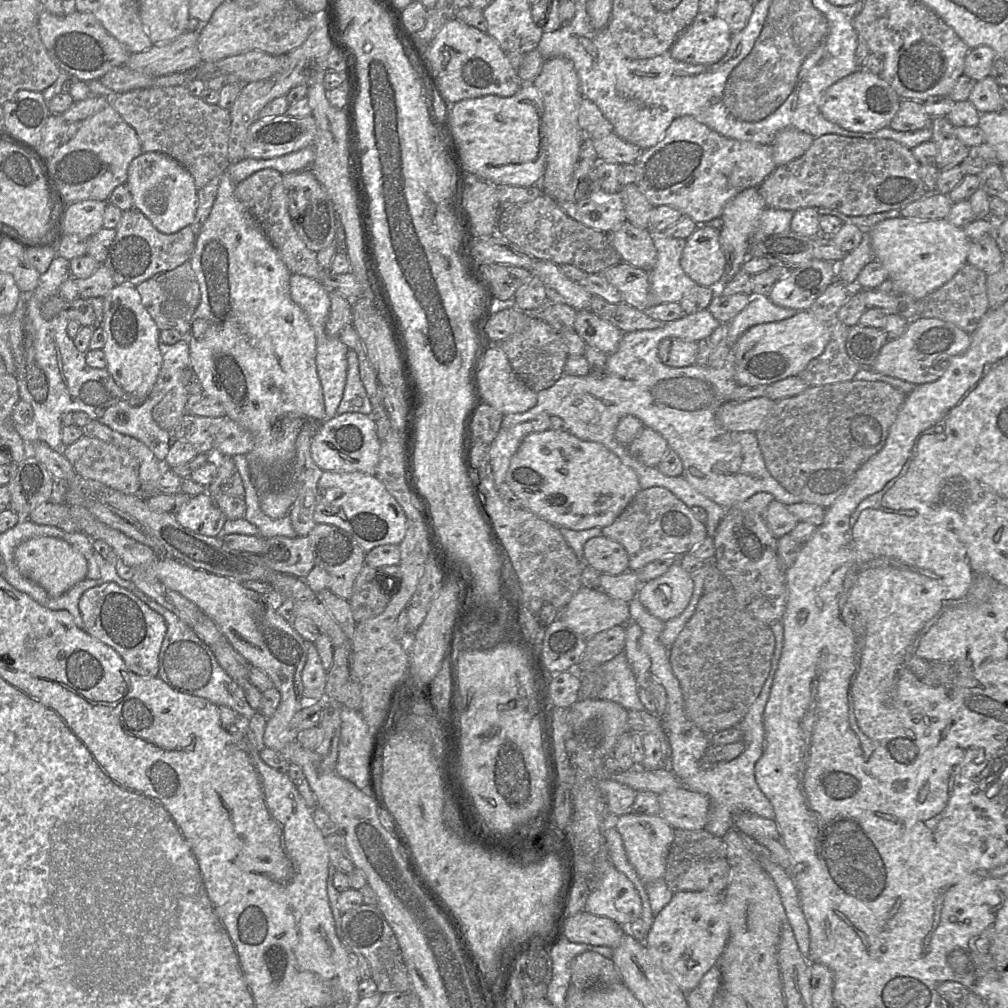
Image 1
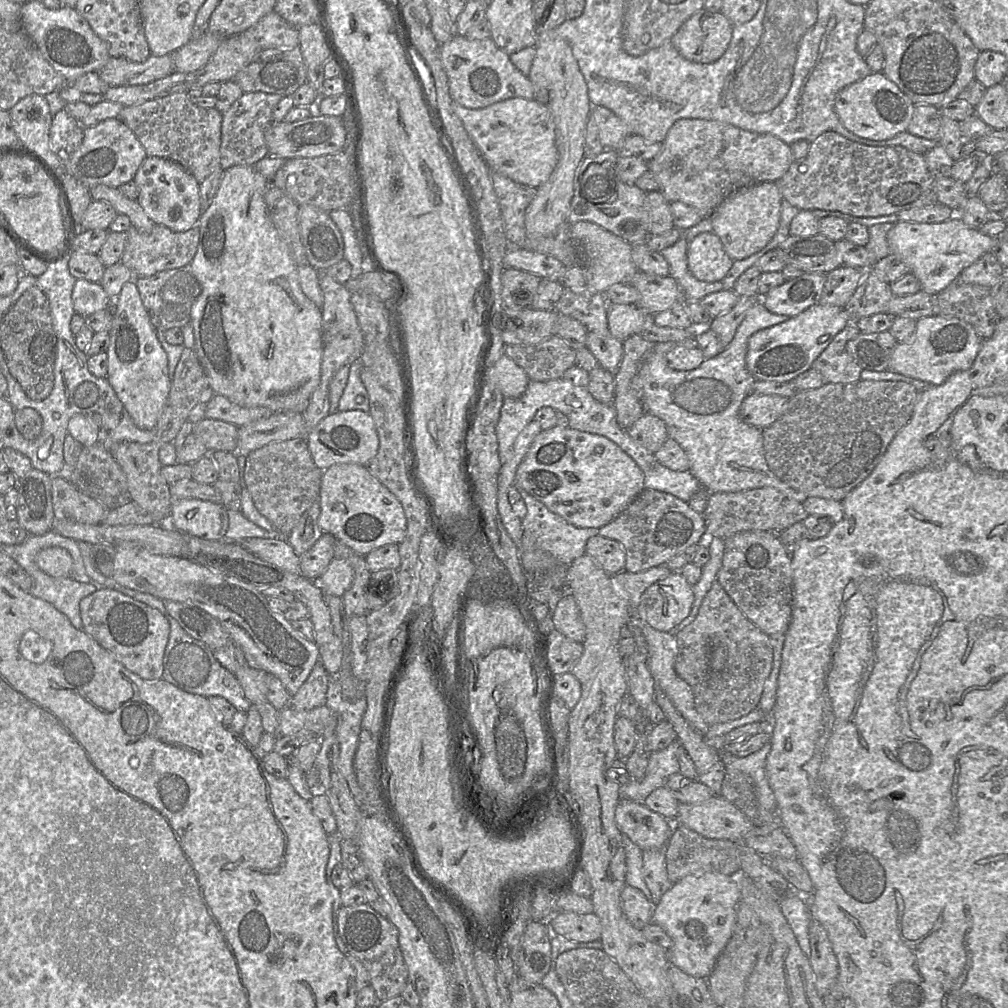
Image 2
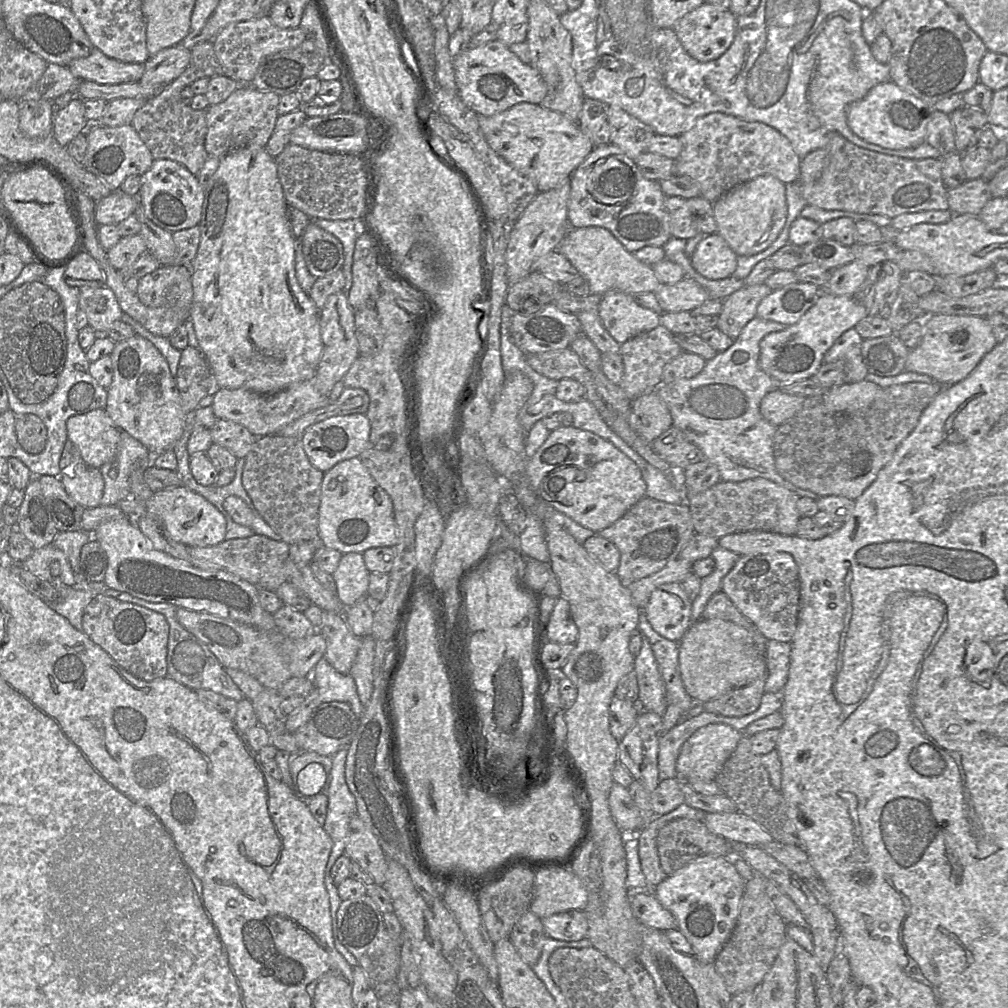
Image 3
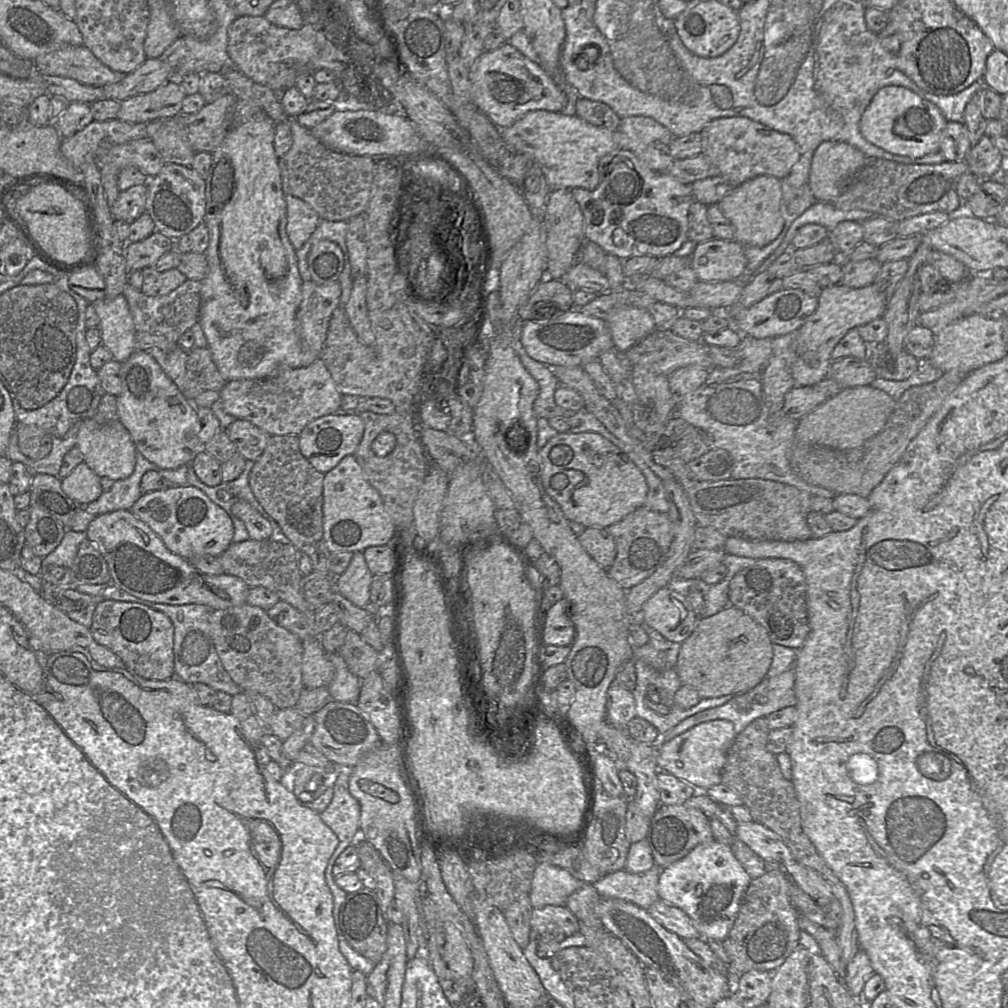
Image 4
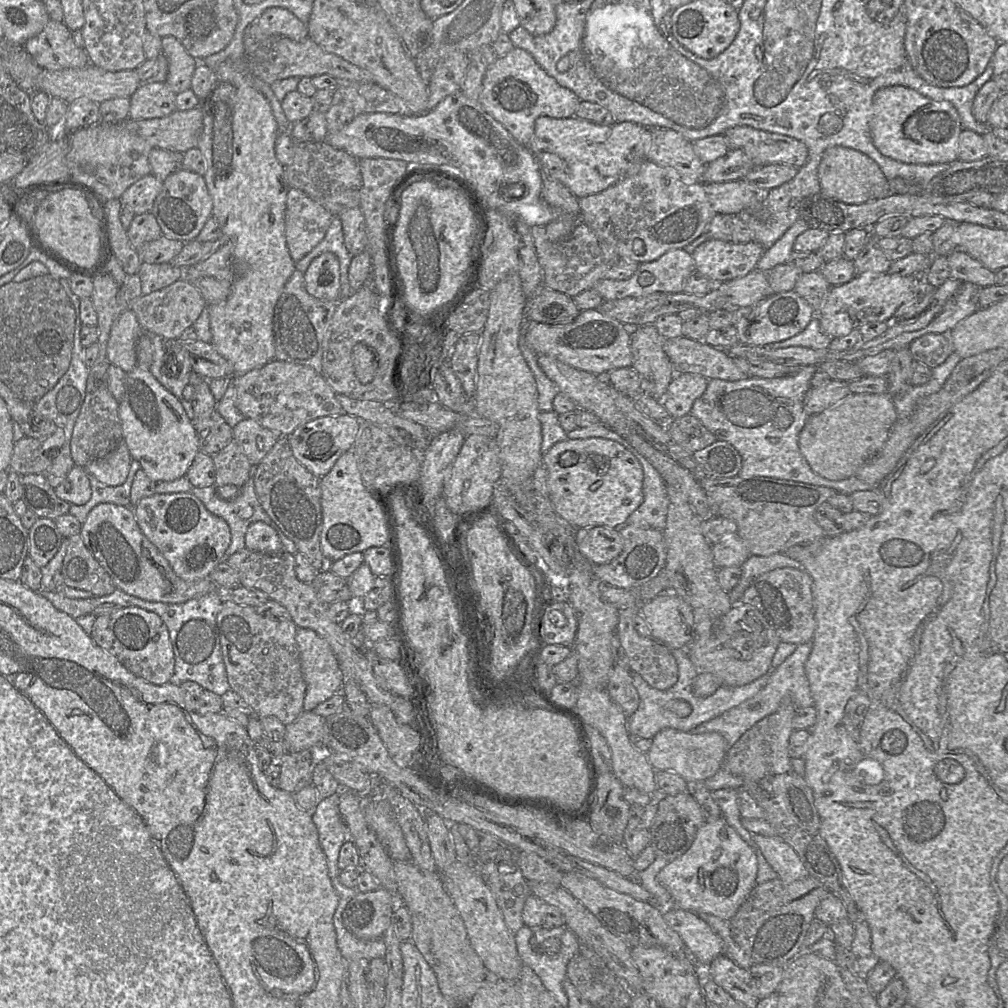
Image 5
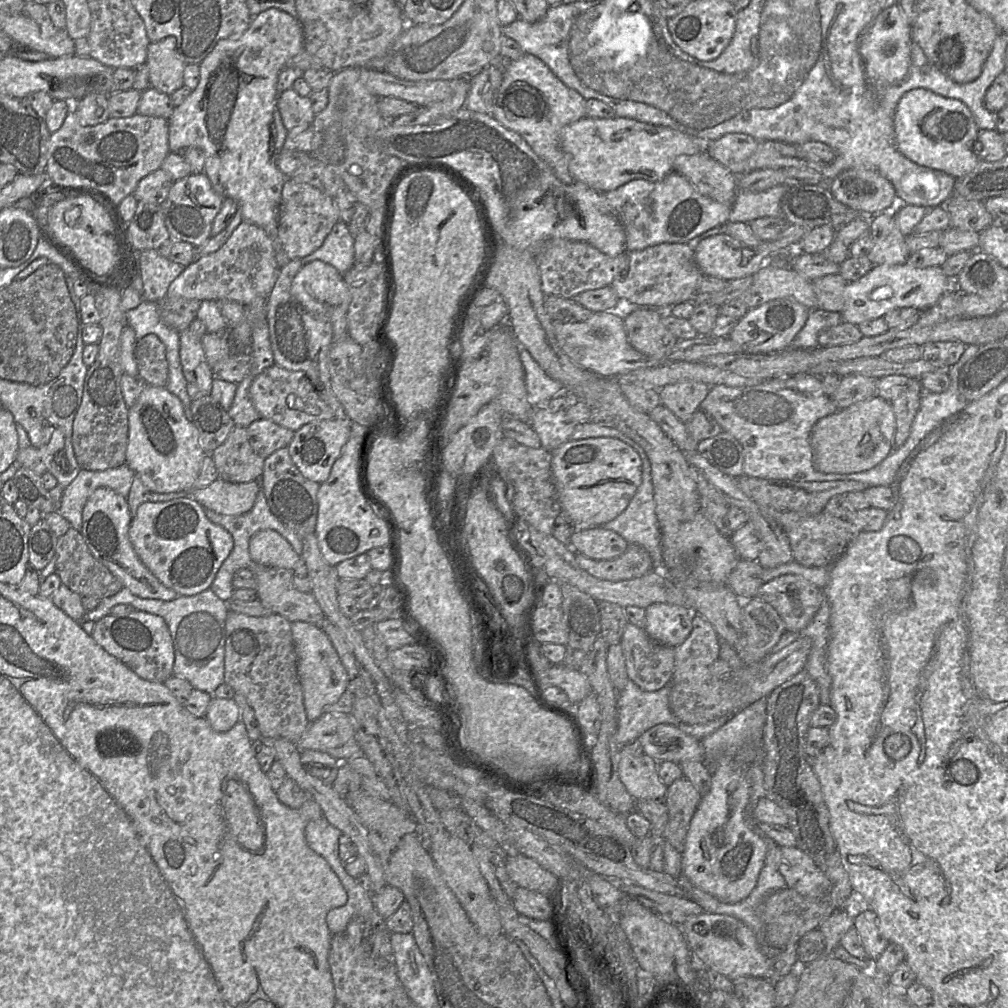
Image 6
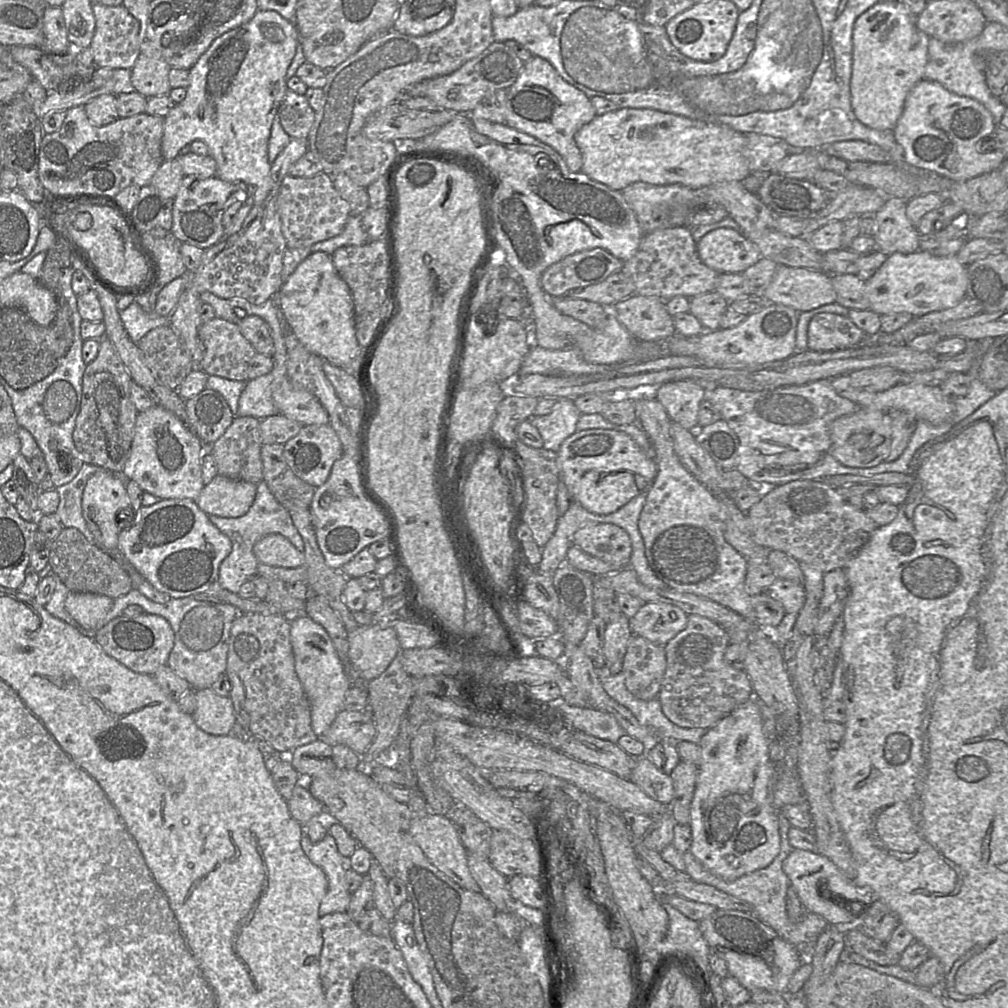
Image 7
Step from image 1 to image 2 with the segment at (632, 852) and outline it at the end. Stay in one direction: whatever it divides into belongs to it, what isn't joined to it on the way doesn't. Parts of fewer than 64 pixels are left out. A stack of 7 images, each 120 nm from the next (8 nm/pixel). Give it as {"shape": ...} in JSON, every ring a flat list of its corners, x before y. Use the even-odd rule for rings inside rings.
{"shape":[[620,799,615,809,615,821,619,830,642,851,663,847,666,850,672,833,668,820,644,804,629,799]]}

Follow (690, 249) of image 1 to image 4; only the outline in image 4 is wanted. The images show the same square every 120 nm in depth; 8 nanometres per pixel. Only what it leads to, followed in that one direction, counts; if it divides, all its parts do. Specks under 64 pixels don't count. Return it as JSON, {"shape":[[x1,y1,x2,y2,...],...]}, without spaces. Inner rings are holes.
{"shape":[[711,238,696,244,689,266,698,281,733,281,745,271,747,260,744,248,734,239]]}

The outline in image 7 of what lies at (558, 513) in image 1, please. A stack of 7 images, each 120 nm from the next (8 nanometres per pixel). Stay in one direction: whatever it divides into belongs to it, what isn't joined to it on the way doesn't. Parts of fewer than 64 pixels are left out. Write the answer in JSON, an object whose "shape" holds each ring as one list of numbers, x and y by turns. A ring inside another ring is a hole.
{"shape":[[614,430,577,431,563,442,557,455,559,480,566,485,571,499,598,515,611,514,641,493,648,494,658,473,654,459,649,458,627,434]]}

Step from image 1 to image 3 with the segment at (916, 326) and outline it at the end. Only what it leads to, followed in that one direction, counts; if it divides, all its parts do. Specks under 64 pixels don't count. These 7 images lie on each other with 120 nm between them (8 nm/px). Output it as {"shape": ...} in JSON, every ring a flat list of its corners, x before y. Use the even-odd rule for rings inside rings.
{"shape":[[928,315,920,344,909,351,905,371,925,374,943,386,965,379,997,344,986,318,967,315]]}

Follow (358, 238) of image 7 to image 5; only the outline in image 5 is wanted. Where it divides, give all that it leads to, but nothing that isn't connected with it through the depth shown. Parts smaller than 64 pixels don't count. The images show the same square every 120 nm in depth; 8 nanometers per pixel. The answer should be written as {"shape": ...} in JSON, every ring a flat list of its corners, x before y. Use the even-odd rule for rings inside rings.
{"shape":[[339,217,333,218,325,237,307,255,296,262,296,268,302,273,305,273,310,263,324,252,333,253,339,260,340,299,345,299,352,293,348,272,353,256,349,253,345,246,342,222]]}

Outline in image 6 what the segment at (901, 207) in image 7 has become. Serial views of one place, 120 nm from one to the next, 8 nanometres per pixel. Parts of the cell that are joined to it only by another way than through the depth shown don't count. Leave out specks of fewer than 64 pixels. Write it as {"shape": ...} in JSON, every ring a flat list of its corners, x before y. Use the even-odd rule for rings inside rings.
{"shape":[[895,211,873,215,870,218,869,234,872,238,872,248,866,256,874,266,906,263,910,252,905,243,905,236,896,224]]}

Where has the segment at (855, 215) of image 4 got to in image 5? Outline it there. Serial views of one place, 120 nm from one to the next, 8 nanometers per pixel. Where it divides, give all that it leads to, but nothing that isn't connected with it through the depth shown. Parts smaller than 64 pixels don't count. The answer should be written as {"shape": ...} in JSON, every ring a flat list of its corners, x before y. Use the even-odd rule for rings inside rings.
{"shape":[[797,219,785,233,760,257,756,269,767,272,778,264,786,263,793,251,794,242,799,234,810,226,801,219]]}

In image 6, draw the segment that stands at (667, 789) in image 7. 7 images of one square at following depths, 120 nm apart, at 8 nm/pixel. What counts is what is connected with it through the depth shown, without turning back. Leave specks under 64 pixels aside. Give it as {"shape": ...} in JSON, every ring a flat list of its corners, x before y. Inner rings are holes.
{"shape":[[623,747,618,750,618,776,635,800,662,801,668,787,658,774,658,762,646,754,634,756]]}

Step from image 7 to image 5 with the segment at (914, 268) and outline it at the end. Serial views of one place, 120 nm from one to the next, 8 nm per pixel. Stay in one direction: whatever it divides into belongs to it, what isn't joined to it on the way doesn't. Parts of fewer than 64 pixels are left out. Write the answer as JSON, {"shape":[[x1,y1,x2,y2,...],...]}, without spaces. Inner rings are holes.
{"shape":[[863,272,845,284,832,286,826,296,822,309,816,314,824,333,831,338,848,335,853,329,869,322,891,322,895,311,903,303,912,299,924,283,924,276,900,276,889,273]]}

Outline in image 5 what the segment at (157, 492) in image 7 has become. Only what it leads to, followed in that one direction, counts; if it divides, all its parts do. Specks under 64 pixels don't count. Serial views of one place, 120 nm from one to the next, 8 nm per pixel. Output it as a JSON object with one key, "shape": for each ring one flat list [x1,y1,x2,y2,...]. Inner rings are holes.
{"shape":[[136,367,126,375,126,389,119,402,123,440,132,459,138,461,141,470,153,482,174,481,186,475,196,454,199,452,198,437,180,401,167,391,151,374,149,369]]}

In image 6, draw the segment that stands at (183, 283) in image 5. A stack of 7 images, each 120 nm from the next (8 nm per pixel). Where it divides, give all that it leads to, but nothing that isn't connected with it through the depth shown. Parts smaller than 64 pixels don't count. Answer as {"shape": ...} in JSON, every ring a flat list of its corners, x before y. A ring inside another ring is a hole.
{"shape":[[164,297,156,302,159,309,159,318,168,328,180,333,189,328,196,318,201,301,186,298]]}

